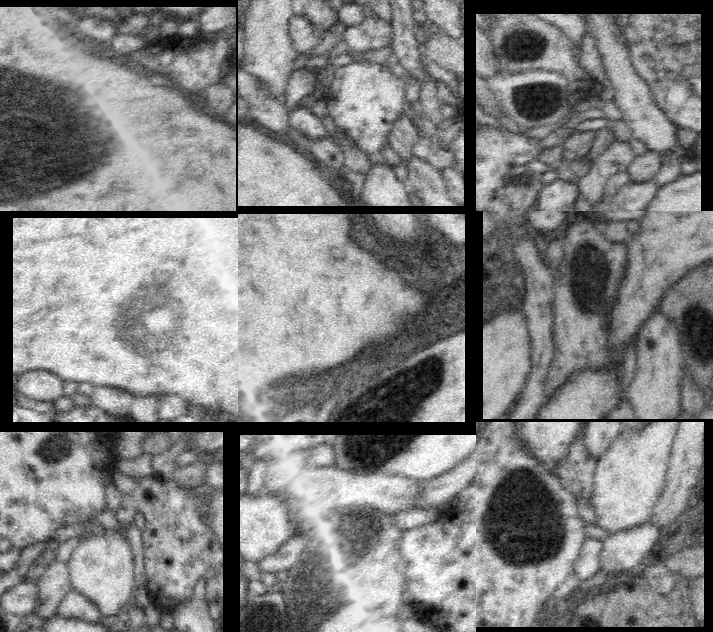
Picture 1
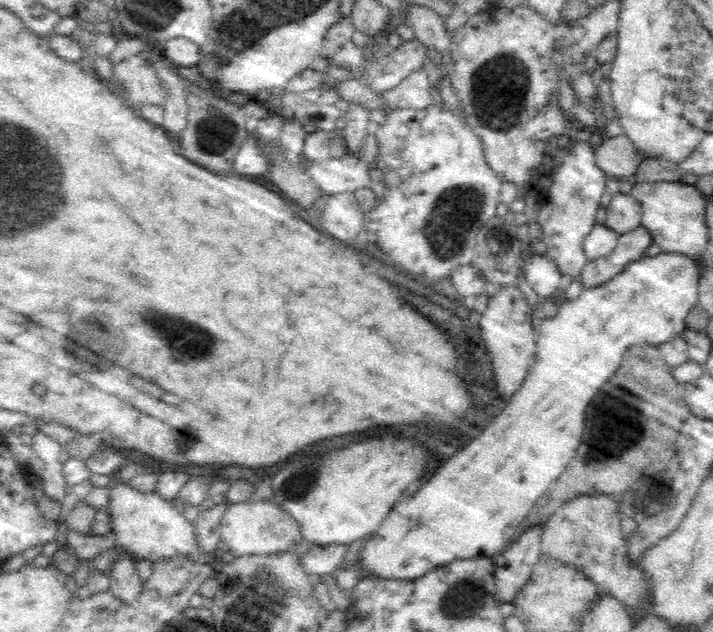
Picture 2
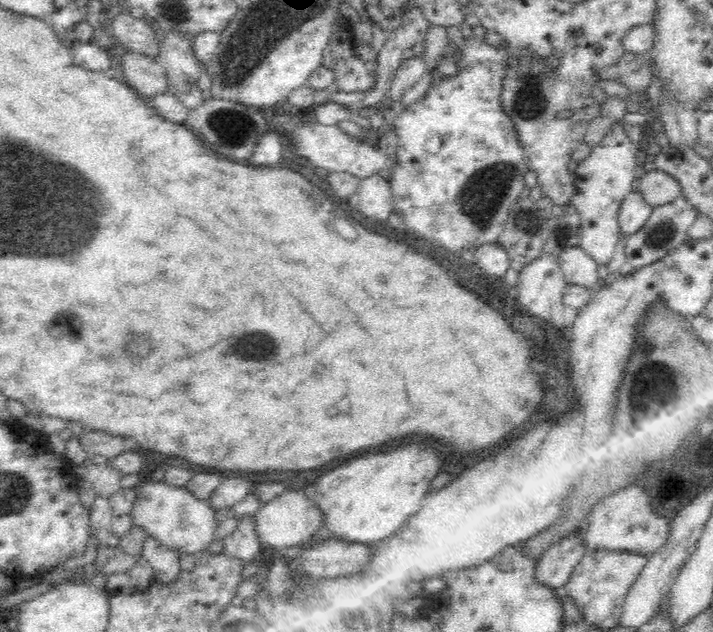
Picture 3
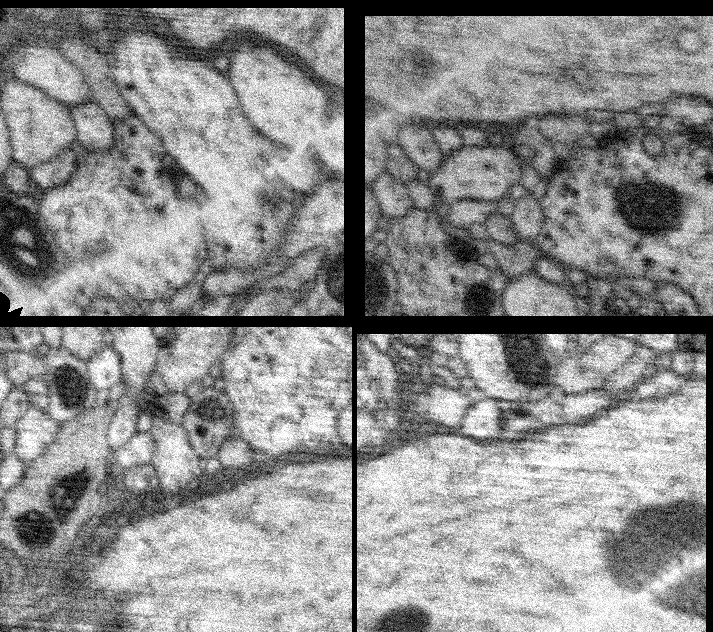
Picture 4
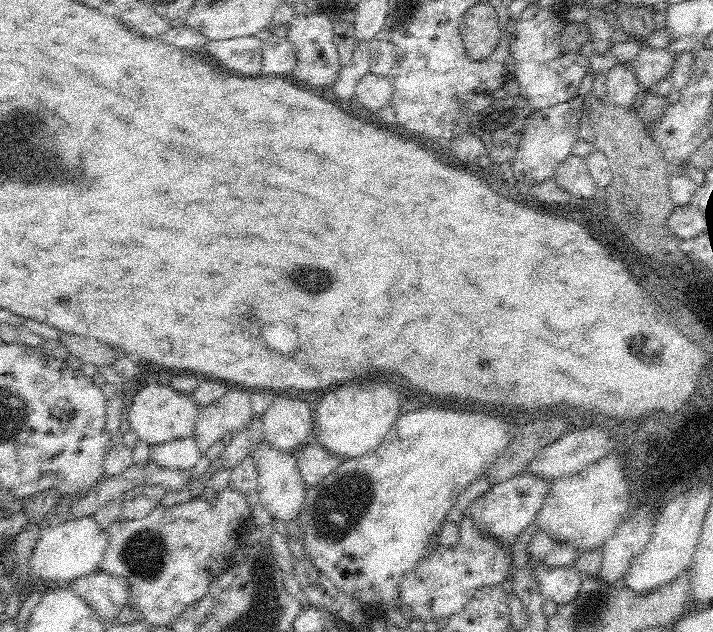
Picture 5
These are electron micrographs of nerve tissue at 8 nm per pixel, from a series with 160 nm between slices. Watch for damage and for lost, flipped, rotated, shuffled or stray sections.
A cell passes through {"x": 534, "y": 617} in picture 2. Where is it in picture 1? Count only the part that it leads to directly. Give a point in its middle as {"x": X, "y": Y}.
{"x": 629, "y": 478}

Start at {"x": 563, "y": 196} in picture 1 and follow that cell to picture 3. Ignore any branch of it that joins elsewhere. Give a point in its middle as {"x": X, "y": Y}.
{"x": 580, "y": 270}

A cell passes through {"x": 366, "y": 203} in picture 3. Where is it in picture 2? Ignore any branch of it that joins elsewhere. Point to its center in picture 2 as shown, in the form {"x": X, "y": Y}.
{"x": 343, "y": 217}

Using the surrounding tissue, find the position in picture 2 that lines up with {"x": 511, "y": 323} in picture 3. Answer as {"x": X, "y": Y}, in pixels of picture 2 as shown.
{"x": 476, "y": 334}

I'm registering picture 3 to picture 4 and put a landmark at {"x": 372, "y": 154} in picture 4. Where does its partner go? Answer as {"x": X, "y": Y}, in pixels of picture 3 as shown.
{"x": 260, "y": 516}

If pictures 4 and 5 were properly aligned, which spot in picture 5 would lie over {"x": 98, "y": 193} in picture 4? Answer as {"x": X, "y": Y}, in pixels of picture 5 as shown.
{"x": 517, "y": 552}

